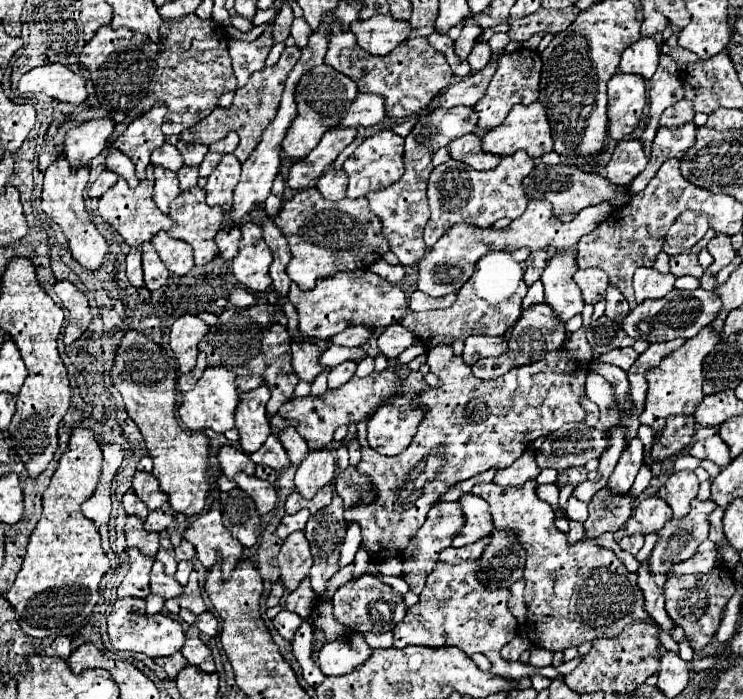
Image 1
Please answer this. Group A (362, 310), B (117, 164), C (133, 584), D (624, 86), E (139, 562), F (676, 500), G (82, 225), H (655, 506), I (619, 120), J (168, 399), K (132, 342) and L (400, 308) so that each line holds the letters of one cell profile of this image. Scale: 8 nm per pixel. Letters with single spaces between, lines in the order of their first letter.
A L
B
C E
D I
F
G
H
J K

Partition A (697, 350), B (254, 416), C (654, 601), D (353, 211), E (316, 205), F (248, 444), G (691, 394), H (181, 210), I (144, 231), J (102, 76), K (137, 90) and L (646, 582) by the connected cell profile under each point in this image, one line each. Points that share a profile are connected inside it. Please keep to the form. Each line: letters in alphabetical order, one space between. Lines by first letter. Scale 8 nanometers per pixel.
A G
B F
C L
D E
H
I
J K

